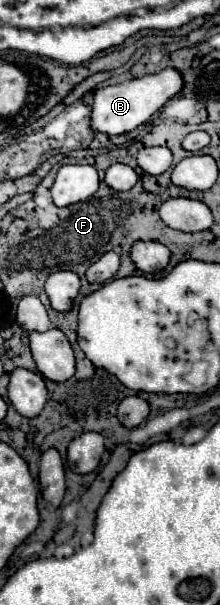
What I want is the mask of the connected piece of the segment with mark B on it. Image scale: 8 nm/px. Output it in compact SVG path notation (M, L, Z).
M167 67L155 75L143 75L119 85L103 87L95 93L95 99L93 99L91 127L107 135L121 135L121 133L133 131L135 127L149 121L181 89L183 89L183 75L175 67Z

